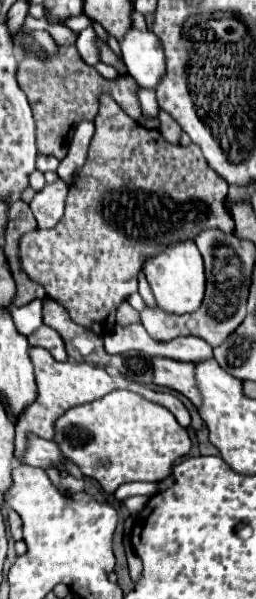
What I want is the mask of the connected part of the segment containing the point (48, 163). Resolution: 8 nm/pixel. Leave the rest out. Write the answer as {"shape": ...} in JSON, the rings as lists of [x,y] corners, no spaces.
{"shape":[[[38,155],[38,163],[36,163],[36,169],[46,173],[46,171],[56,171],[60,165],[60,161],[56,157],[50,157],[50,155]]]}

